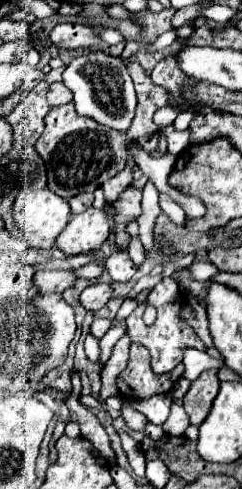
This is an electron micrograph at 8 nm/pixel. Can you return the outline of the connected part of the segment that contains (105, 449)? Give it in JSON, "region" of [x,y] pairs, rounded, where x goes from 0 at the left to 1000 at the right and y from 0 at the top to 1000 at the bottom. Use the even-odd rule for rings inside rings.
{"region":[[[310,759],[293,769],[293,783],[302,800],[285,816],[277,816],[277,832],[293,836],[293,861],[318,861],[326,873],[335,873],[335,894],[384,902],[393,918],[450,943],[475,943],[475,926],[459,918],[459,906],[450,906],[450,894],[434,885],[434,877],[417,873],[409,857],[351,832],[326,824],[326,810],[335,806],[335,777],[326,761]]]}

